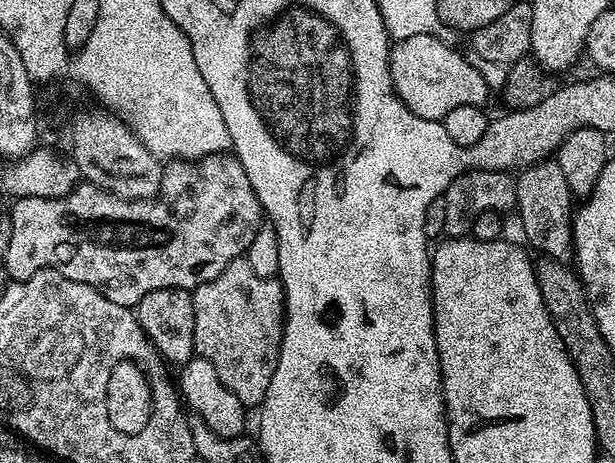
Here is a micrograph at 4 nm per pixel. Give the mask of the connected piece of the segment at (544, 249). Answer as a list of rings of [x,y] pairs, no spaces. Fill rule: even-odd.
[[[557,158],[539,159],[530,167],[523,167],[514,179],[516,189],[516,216],[522,222],[522,231],[526,239],[539,252],[539,256],[547,259],[569,260],[574,253],[574,212],[575,196],[570,194],[568,181],[564,181],[564,173],[560,169]]]

